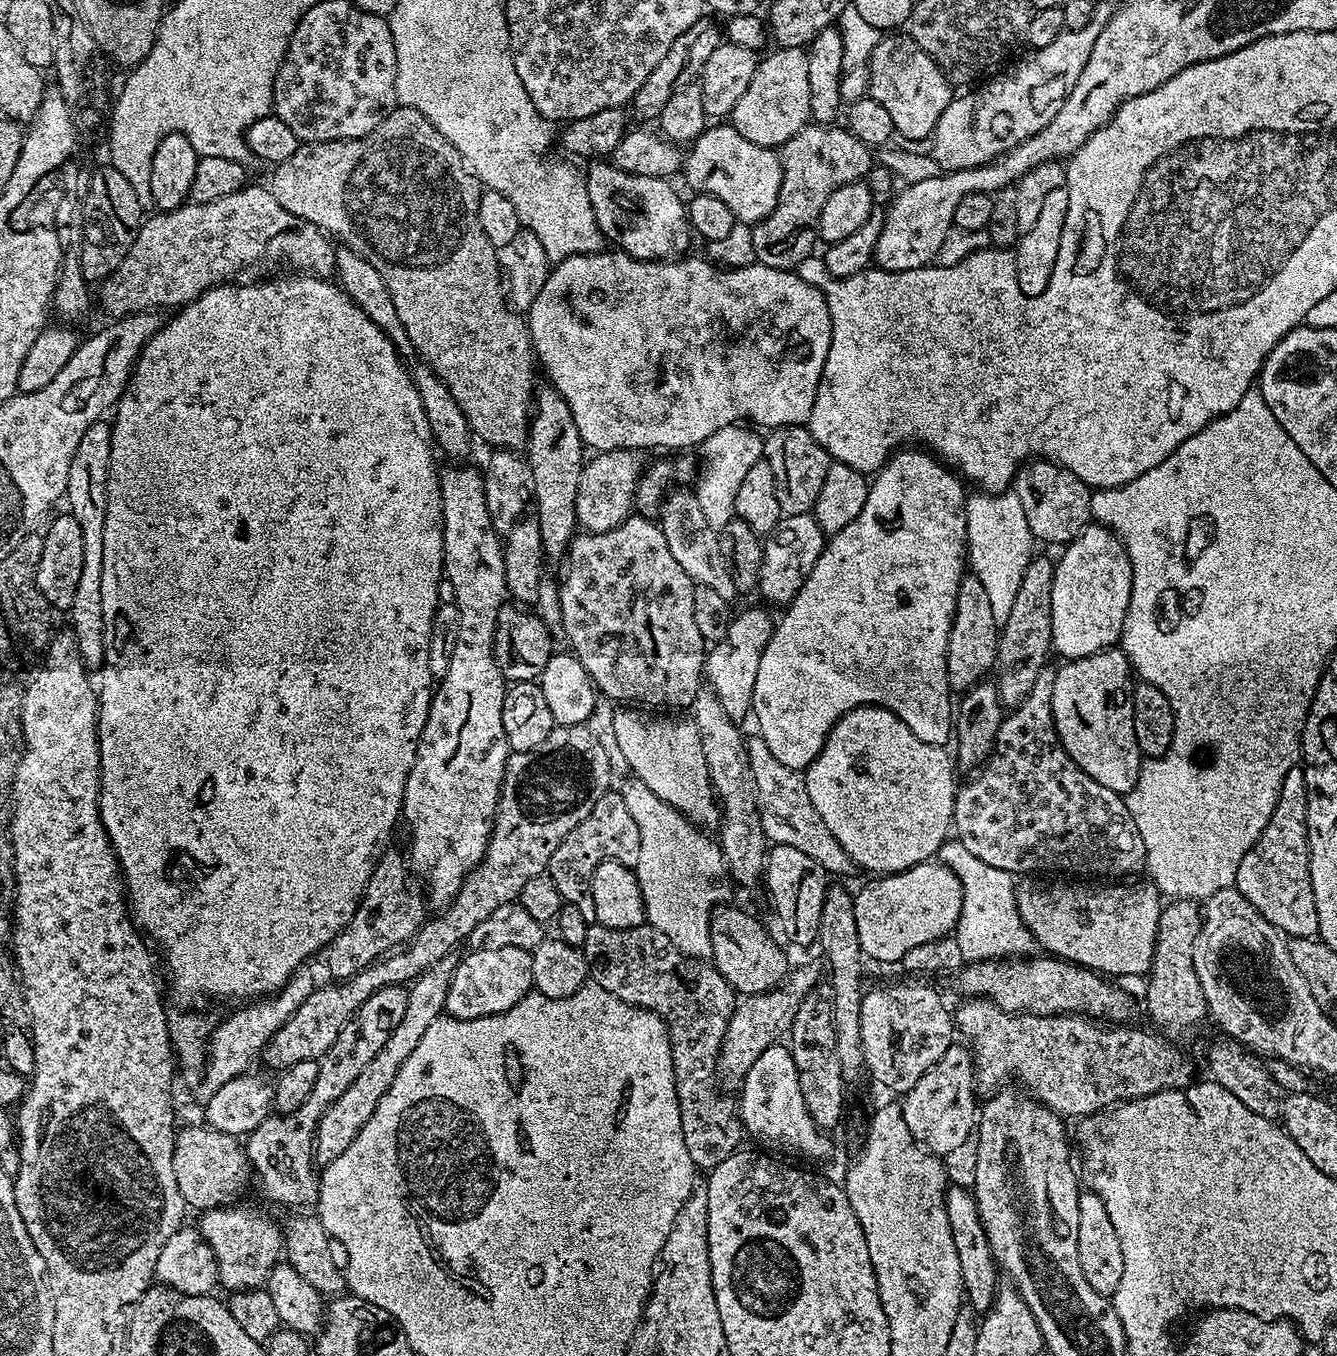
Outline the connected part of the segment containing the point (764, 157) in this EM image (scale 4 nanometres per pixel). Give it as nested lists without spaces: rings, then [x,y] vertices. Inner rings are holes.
[[[730,124],[712,126],[704,129],[691,145],[692,161],[686,164],[692,169],[686,174],[689,184],[722,199],[739,223],[751,226],[765,220],[774,206],[778,206],[778,194],[782,190],[784,165],[780,162],[780,152],[750,142]],[[701,168],[704,169],[703,182]]]

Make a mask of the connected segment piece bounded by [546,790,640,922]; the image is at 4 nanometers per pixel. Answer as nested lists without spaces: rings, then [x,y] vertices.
[[[609,790],[605,796],[594,802],[594,810],[566,838],[562,846],[554,850],[546,869],[564,904],[572,904],[590,922],[595,921],[595,904],[590,883],[595,868],[604,860],[616,860],[627,866],[635,865],[640,856],[640,834],[634,817],[620,796],[619,791]]]

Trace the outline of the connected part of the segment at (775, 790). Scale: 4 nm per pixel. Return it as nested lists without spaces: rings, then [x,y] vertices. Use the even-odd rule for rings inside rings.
[[[752,734],[752,737],[748,736],[746,743],[750,768],[754,774],[754,781],[757,783],[757,802],[764,835],[772,844],[785,844],[802,850],[802,854],[814,858],[814,862],[818,862],[818,866],[822,866],[825,873],[832,875],[833,872],[836,875],[833,877],[844,878],[840,876],[854,875],[856,868],[858,869],[857,861],[853,860],[852,855],[840,845],[838,838],[834,838],[834,834],[830,834],[826,822],[822,822],[822,814],[818,814],[818,810],[814,810],[814,802],[810,802],[810,794],[806,794],[806,782],[803,775],[800,772],[790,770],[790,766],[782,766],[782,762],[778,762],[778,758],[774,758],[774,754],[770,754],[770,746],[766,746],[766,742],[759,734]]]

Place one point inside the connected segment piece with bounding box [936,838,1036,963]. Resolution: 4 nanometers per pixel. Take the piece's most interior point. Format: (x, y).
(989, 927)

